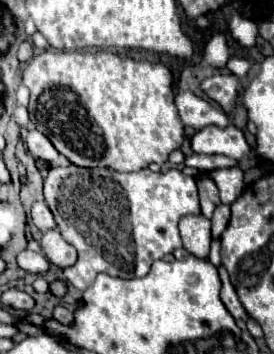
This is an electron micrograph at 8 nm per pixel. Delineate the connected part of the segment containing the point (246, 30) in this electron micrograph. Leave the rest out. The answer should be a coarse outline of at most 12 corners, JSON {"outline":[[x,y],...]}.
{"outline":[[244,16],[230,20],[230,34],[242,46],[254,46],[258,28]]}

